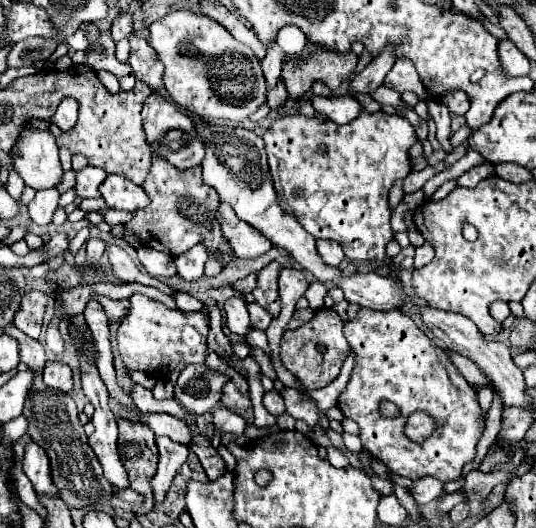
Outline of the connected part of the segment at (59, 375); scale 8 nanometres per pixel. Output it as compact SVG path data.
M47 361L43 369L43 381L53 389L69 393L73 389L73 371L63 363Z

